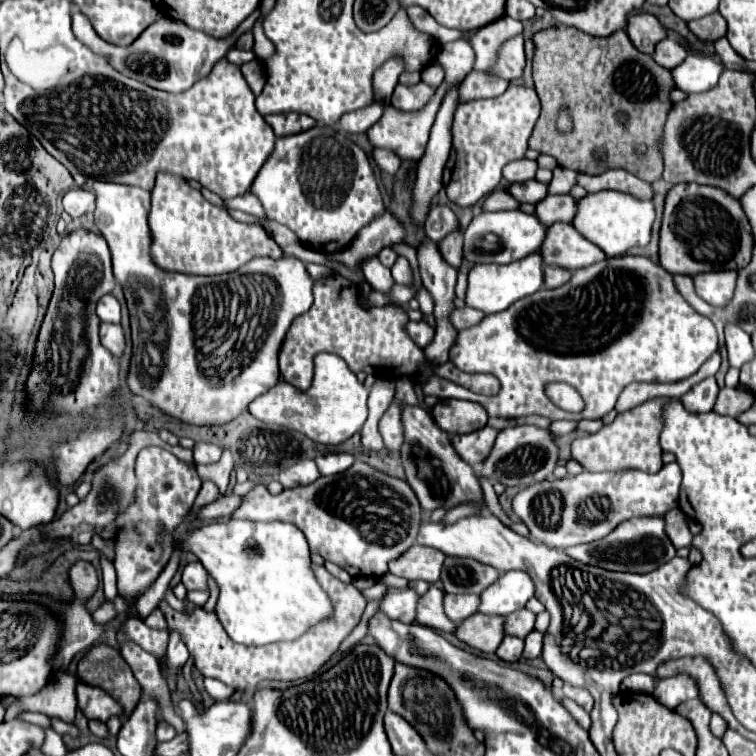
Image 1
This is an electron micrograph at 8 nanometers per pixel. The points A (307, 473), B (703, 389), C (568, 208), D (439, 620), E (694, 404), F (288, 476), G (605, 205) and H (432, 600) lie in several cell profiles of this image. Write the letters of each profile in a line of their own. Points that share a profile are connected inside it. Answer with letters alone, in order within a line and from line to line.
A F
B E
C
D H
G

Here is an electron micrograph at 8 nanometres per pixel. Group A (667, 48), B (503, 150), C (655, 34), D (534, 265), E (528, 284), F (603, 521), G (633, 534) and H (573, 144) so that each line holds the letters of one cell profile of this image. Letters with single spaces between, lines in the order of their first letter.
A
B
C
D E
F
G
H

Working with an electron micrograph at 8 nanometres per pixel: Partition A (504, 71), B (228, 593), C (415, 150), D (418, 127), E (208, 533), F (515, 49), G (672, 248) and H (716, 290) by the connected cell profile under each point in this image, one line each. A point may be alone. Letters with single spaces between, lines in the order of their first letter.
A F
B E
C D
G
H

